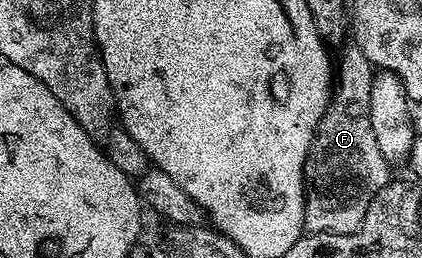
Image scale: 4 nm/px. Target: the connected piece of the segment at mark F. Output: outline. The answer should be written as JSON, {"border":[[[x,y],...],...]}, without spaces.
{"border":[[[354,39],[345,40],[339,46],[338,52],[340,55],[336,57],[337,71],[332,101],[319,121],[311,151],[308,152],[304,164],[304,226],[308,233],[352,234],[361,226],[362,219],[378,191],[384,189],[392,179],[391,166],[379,150],[378,139],[375,138],[370,120],[370,87],[376,74],[375,68]]]}

